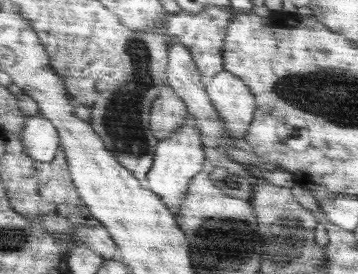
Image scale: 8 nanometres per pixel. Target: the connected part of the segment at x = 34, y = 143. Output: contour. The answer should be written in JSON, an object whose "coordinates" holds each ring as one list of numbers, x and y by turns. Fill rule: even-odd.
{"coordinates":[[40,113,26,118,25,129,19,134,26,153,38,161,52,161,61,144,57,128]]}

